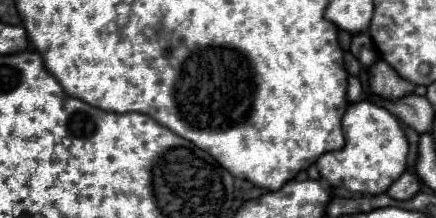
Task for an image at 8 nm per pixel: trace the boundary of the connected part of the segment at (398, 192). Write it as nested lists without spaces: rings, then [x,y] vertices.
[[[405,172],[399,180],[391,184],[387,194],[395,200],[411,200],[419,192],[419,178],[413,172]]]

